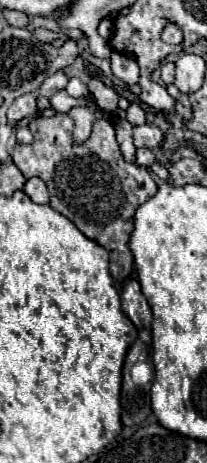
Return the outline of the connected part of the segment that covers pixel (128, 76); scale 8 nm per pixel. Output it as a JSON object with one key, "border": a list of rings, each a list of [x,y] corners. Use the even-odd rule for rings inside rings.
{"border":[[[112,53],[112,71],[126,85],[138,83],[138,63],[134,59],[122,57],[120,53]]]}

